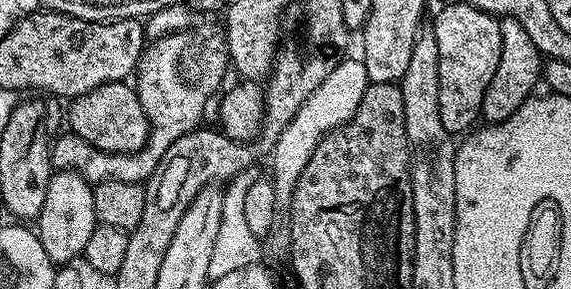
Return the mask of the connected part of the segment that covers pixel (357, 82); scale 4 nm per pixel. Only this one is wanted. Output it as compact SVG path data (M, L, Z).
M347 56L340 64L336 64L336 68L332 68L332 72L328 72L328 76L324 76L316 92L312 92L312 96L308 96L308 100L300 104L300 108L292 116L289 124L284 127L278 139L272 144L272 150L274 150L272 181L279 203L289 203L294 195L296 180L300 172L304 170L304 164L308 164L316 144L320 144L323 136L342 126L352 117L356 108L360 106L360 100L364 100L364 92L369 88L370 83L370 77L361 57Z

